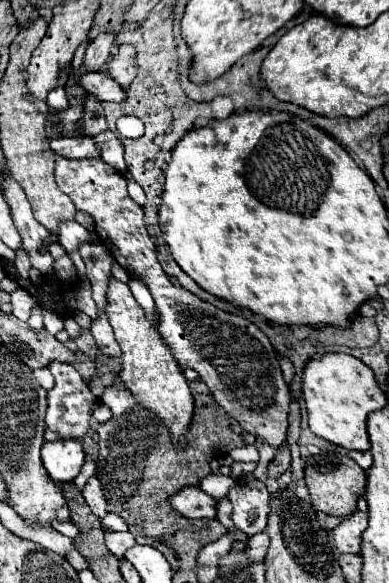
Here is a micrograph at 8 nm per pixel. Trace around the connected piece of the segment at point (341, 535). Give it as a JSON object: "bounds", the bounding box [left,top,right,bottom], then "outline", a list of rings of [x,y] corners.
{"bounds":[334,511,368,553],"outline":[[[354,511],[354,515],[346,517],[336,529],[334,529],[334,541],[336,549],[340,553],[360,553],[362,549],[362,533],[368,525],[368,517],[364,511]]]}

